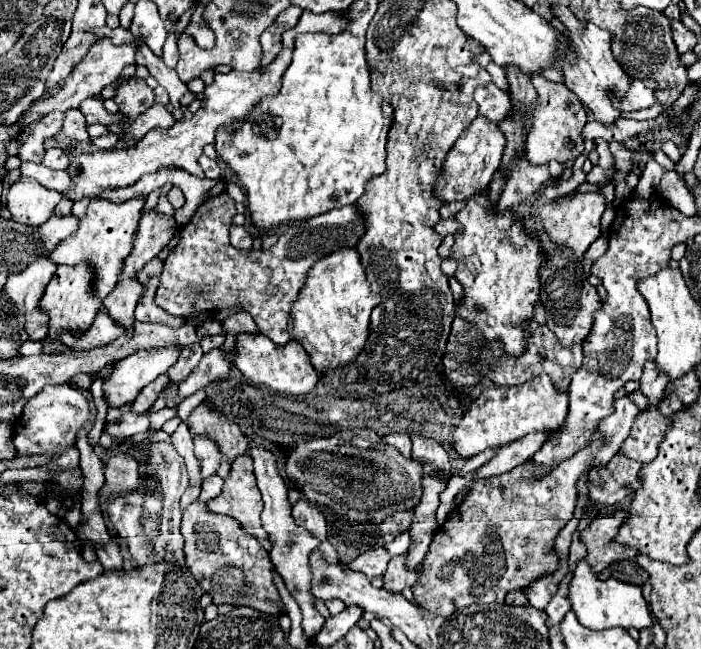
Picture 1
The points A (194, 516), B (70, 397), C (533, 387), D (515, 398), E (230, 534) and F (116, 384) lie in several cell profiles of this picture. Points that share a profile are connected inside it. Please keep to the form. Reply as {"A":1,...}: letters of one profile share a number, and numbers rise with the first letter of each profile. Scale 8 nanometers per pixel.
{"A":1,"B":2,"C":3,"D":3,"E":1,"F":4}

